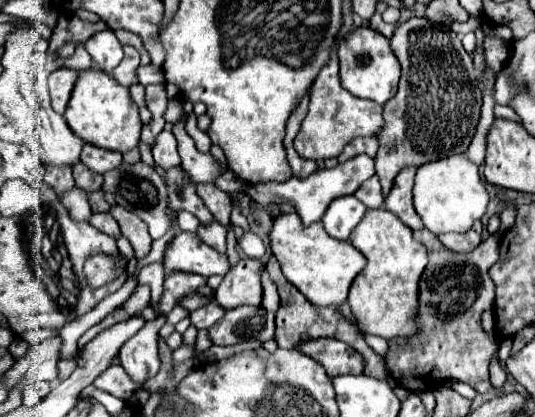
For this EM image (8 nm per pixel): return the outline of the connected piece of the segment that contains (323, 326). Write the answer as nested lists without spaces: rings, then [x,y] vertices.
[[[269,257],[267,263],[267,271],[271,275],[271,281],[277,285],[279,297],[281,297],[281,305],[277,309],[277,333],[275,333],[275,341],[279,347],[283,349],[297,349],[297,345],[301,345],[301,341],[309,341],[309,339],[317,339],[323,335],[353,335],[353,327],[347,319],[341,317],[341,313],[337,311],[337,307],[317,307],[311,305],[305,297],[301,297],[301,293],[297,293],[297,289],[283,277],[275,257]]]

